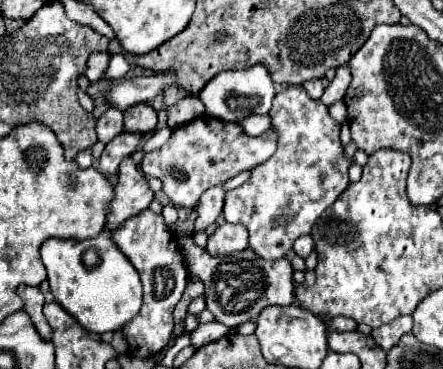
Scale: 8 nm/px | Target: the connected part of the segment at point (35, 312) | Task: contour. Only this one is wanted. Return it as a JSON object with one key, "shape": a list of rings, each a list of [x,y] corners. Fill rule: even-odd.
{"shape":[[[19,286],[17,294],[23,298],[25,302],[25,312],[31,316],[37,332],[41,334],[43,340],[51,340],[51,326],[47,324],[45,316],[43,316],[43,294],[39,288],[31,288],[31,286]]]}

